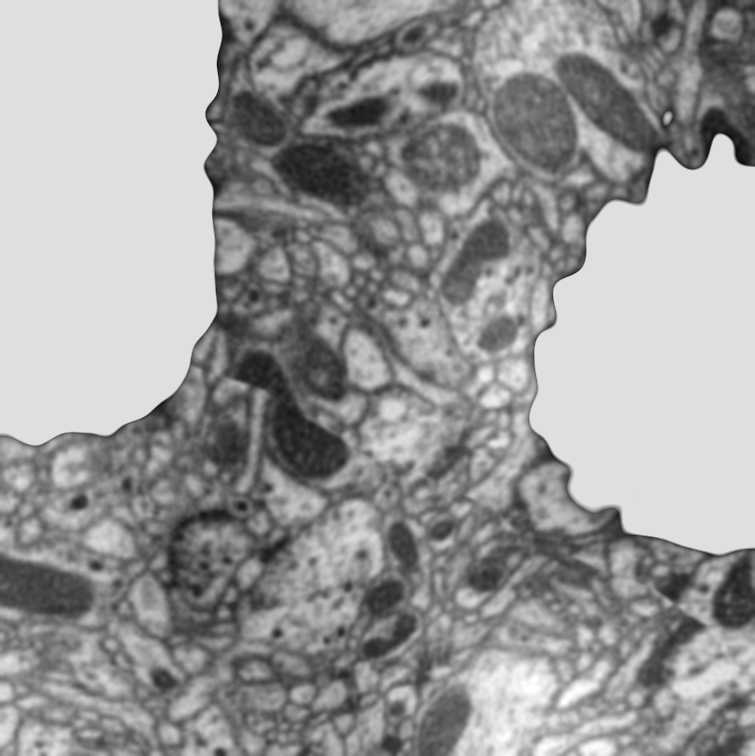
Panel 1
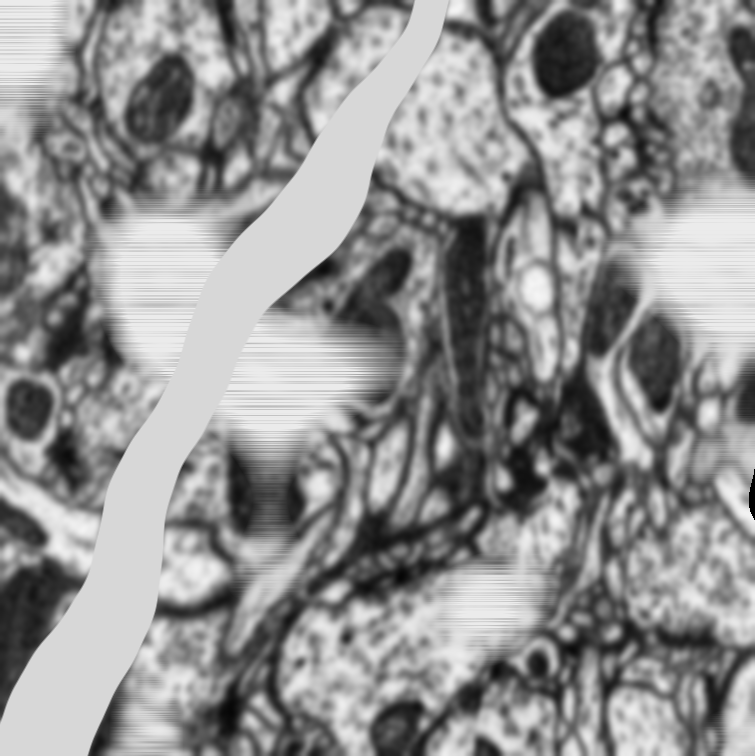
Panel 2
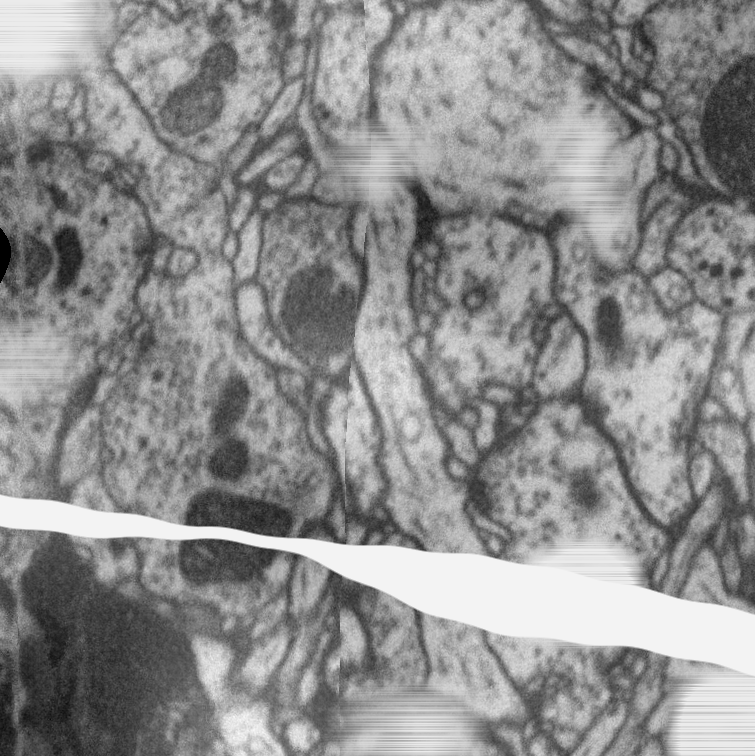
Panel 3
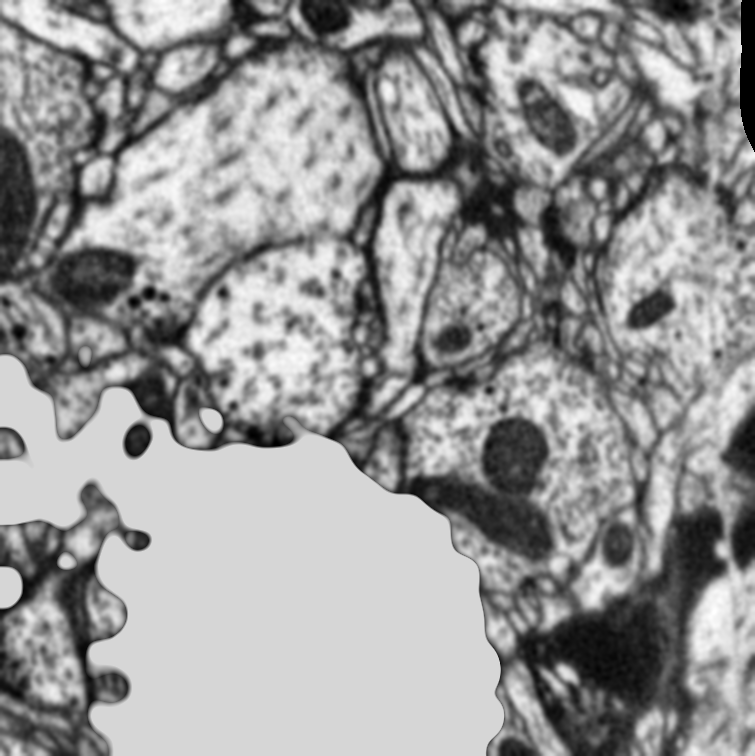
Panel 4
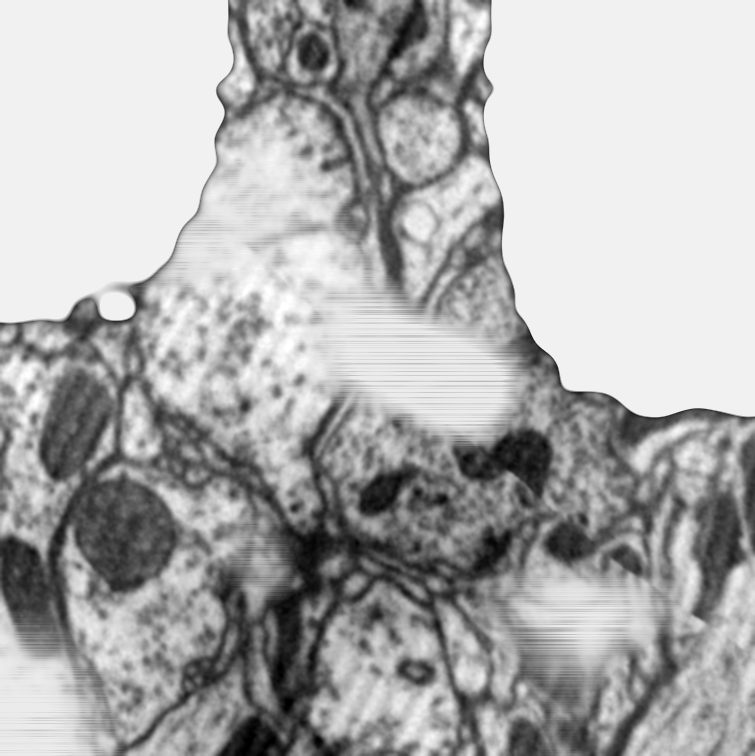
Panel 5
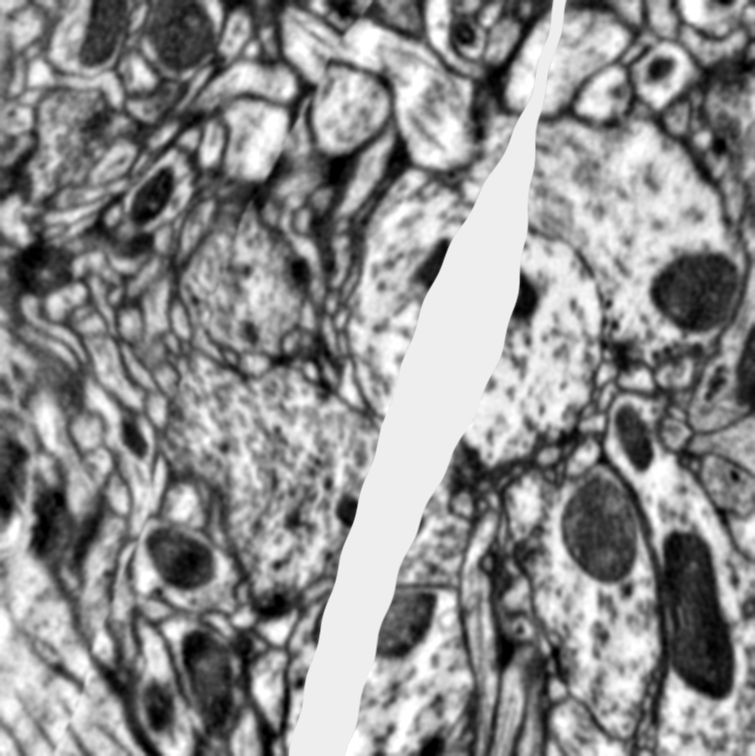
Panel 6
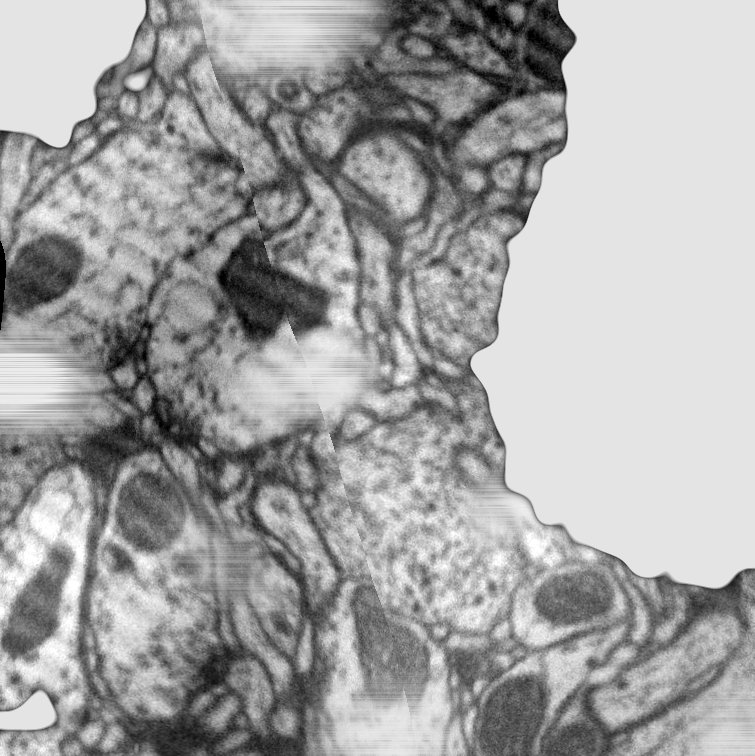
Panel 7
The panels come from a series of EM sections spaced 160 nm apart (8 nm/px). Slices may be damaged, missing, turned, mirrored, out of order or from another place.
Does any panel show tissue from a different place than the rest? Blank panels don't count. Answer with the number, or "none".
1

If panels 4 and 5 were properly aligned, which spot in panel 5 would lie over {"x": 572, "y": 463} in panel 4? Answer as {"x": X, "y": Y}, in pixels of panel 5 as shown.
{"x": 584, "y": 467}

